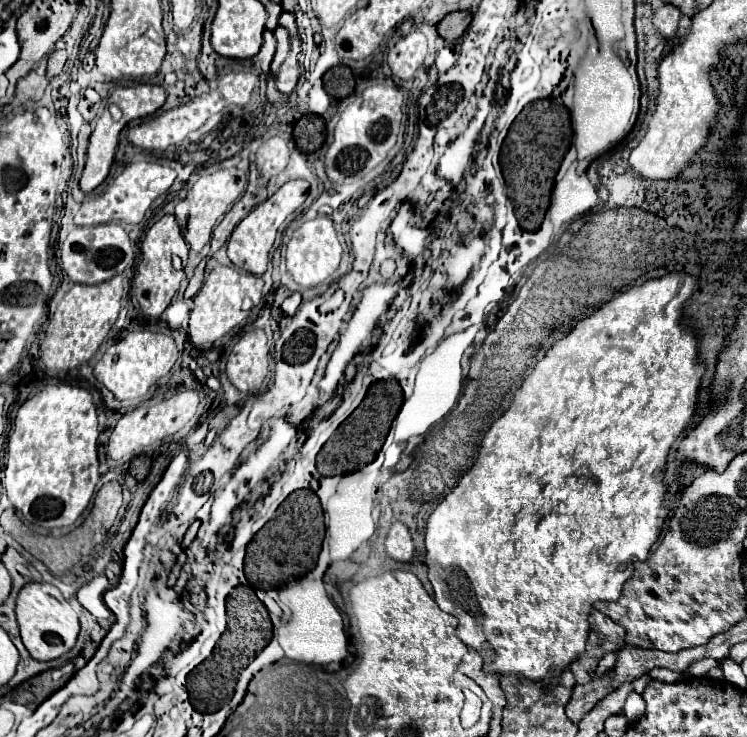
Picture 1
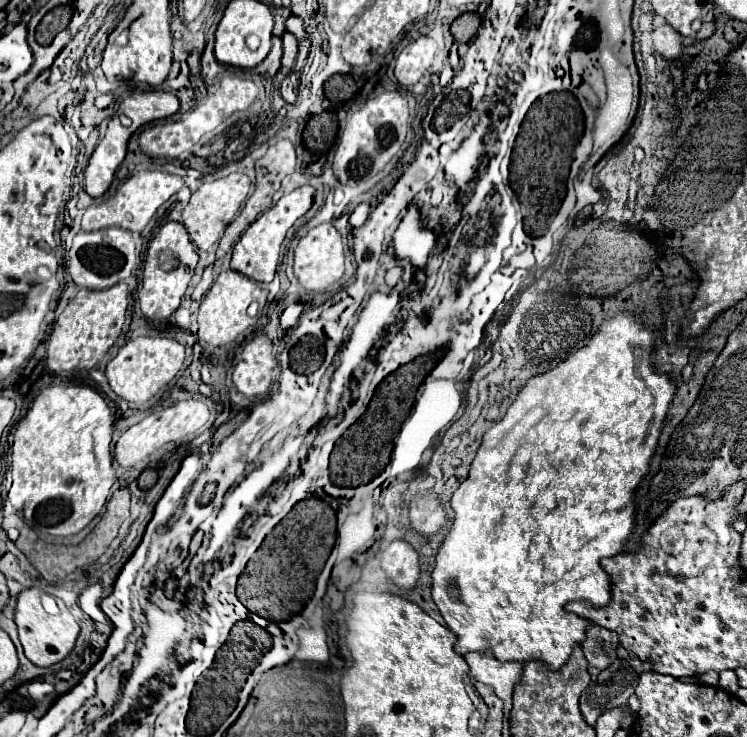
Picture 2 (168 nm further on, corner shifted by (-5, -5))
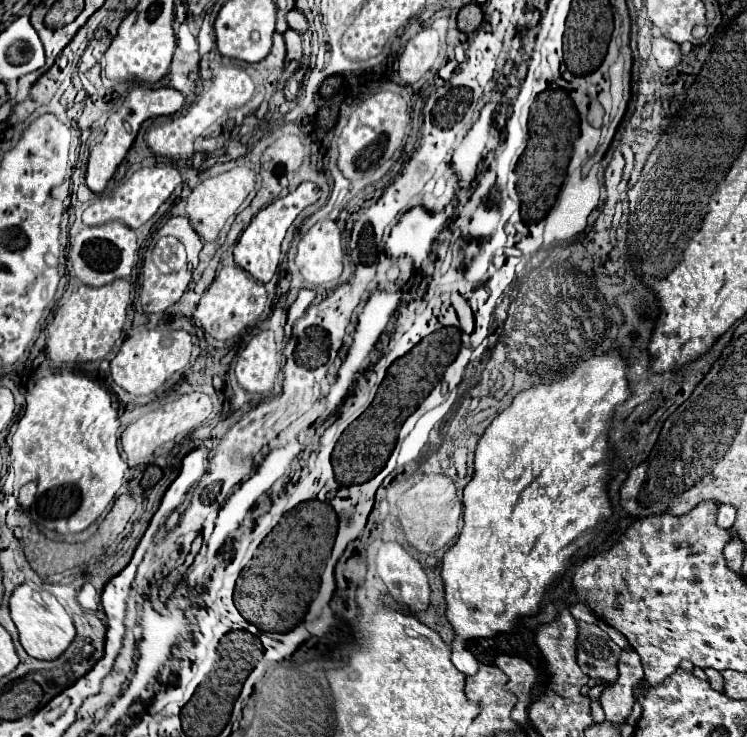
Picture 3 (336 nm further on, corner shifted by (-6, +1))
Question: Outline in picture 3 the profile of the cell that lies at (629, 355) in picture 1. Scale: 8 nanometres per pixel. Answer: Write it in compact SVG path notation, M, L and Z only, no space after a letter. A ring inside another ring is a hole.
M619 353L591 357L569 377L519 393L479 439L475 475L463 491L465 525L441 565L447 619L457 633L457 639L451 643L451 661L467 677L477 673L479 662L467 651L465 641L509 631L519 617L537 613L545 589L563 575L571 555L585 547L611 517L613 509L607 497L611 461L607 431L613 409L631 395L625 373L627 365Z

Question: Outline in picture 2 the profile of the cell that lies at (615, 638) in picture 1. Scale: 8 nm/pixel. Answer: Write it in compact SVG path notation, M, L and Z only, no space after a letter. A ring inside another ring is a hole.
M590 625L586 631L586 641L582 643L584 657L588 661L588 673L596 677L616 659L616 649L620 641L618 635L606 627Z

